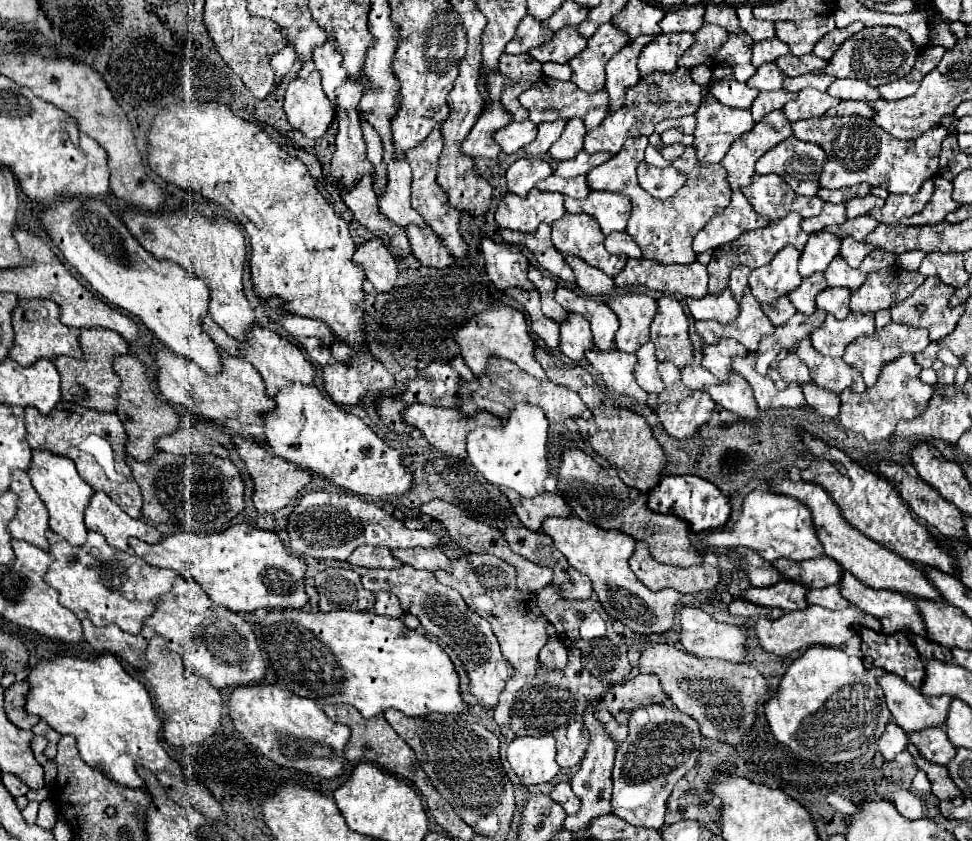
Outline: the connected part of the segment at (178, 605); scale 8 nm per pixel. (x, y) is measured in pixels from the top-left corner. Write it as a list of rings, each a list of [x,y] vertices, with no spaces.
[[[176,575],[172,589],[158,597],[154,605],[156,611],[146,619],[146,625],[164,637],[168,649],[184,657],[188,673],[206,677],[216,689],[248,685],[264,677],[262,651],[250,623],[246,623],[234,611],[218,607],[196,583]]]

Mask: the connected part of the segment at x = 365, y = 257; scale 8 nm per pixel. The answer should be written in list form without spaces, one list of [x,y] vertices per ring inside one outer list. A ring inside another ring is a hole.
[[[370,239],[356,247],[354,263],[362,265],[366,279],[374,285],[378,293],[386,293],[394,287],[398,277],[398,267],[394,255],[388,251],[382,239]]]

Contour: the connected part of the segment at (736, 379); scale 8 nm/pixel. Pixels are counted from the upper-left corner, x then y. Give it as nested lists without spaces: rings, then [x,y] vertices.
[[[732,371],[732,375],[728,375],[726,381],[720,381],[718,385],[710,385],[704,391],[710,393],[718,405],[736,413],[738,417],[744,417],[744,419],[758,417],[758,407],[756,407],[750,385],[746,383],[746,379],[742,379],[734,371]]]

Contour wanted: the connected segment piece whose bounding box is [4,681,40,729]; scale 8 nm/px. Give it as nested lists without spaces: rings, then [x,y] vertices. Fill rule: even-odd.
[[[14,683],[10,689],[4,691],[4,711],[6,717],[20,729],[32,729],[40,719],[36,715],[26,715],[24,701],[26,701],[28,683]]]

